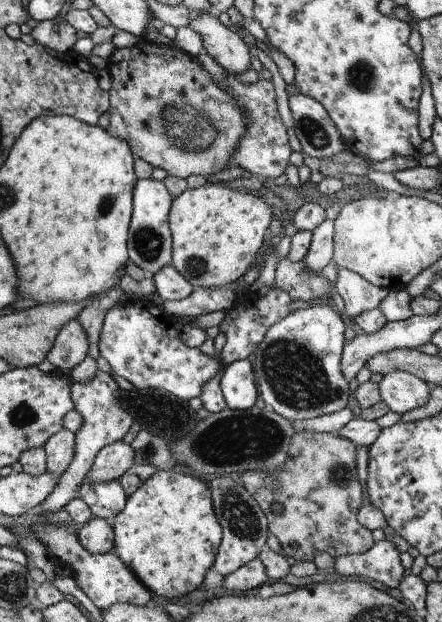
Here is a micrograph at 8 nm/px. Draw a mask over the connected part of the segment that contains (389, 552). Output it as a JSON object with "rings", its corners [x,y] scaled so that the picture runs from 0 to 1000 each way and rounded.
{"rings":[[[860,868],[819,891],[785,891],[760,897],[756,920],[785,928],[821,928],[857,934],[876,944],[900,944],[916,915],[903,899],[903,883],[887,870]]]}

